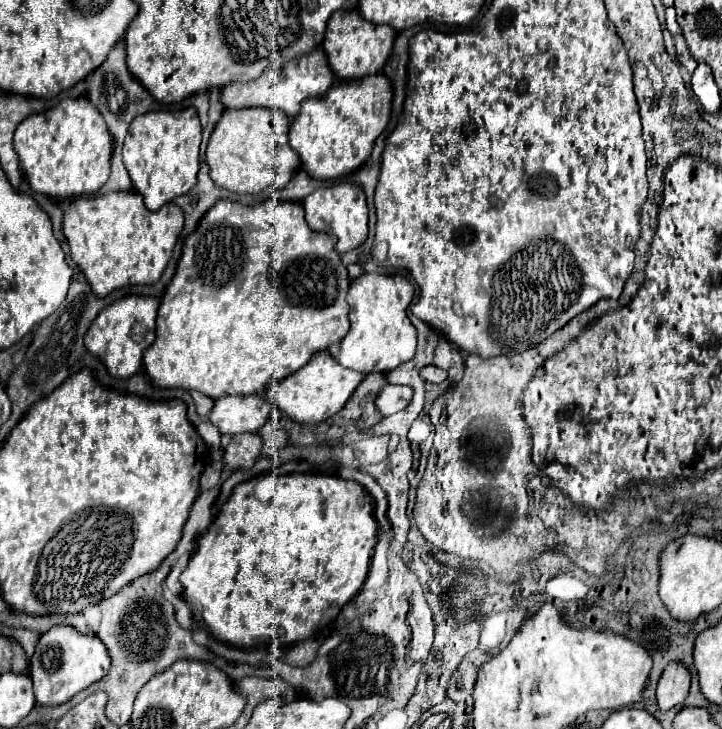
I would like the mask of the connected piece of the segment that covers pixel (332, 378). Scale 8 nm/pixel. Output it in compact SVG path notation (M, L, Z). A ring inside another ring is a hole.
M323 350L323 352L317 352L309 360L309 364L305 364L305 368L275 382L267 392L267 400L273 406L277 406L283 414L287 414L293 422L319 424L331 418L333 414L337 414L345 406L345 402L355 392L361 380L363 380L363 374L343 368L327 350Z

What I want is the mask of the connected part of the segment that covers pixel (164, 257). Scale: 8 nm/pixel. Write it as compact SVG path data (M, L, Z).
M109 192L103 196L75 198L63 216L63 234L71 248L71 258L87 276L93 292L103 298L109 292L123 286L159 282L167 262L173 256L173 248L181 230L183 230L183 212L177 204L169 202L169 204L163 204L157 212L151 212L145 208L143 198L137 192Z

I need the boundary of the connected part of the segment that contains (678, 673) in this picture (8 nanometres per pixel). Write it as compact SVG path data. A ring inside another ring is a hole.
M669 662L659 686L657 686L657 702L661 710L671 710L677 704L683 704L683 700L689 694L691 686L691 672L683 662Z

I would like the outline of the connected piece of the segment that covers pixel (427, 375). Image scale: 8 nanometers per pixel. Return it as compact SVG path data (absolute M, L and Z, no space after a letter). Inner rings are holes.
M429 364L427 368L423 368L421 378L427 380L427 382L433 382L433 384L439 384L439 382L447 380L447 372L441 370L441 368L437 368L437 366L433 366L433 364Z

